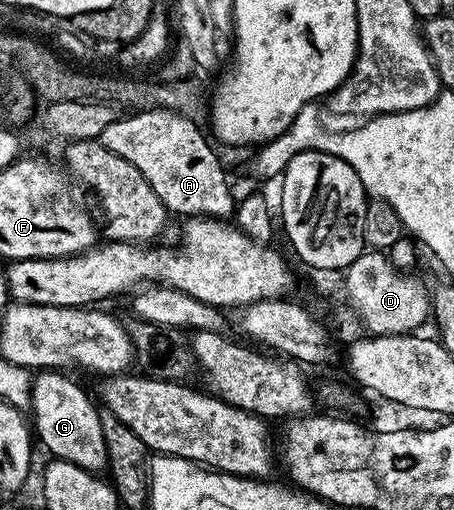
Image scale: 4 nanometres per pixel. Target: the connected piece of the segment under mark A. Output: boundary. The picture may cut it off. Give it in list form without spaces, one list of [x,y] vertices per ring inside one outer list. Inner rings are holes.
[[[142,109],[140,112],[130,113],[130,118],[118,116],[114,122],[107,124],[103,128],[100,141],[111,152],[123,156],[151,184],[155,196],[165,206],[166,211],[173,210],[180,216],[204,216],[206,218],[228,219],[235,210],[235,197],[229,191],[229,178],[225,175],[225,170],[221,167],[221,162],[217,159],[215,151],[209,147],[209,142],[205,139],[205,134],[200,130],[198,123],[191,118],[167,109]]]

